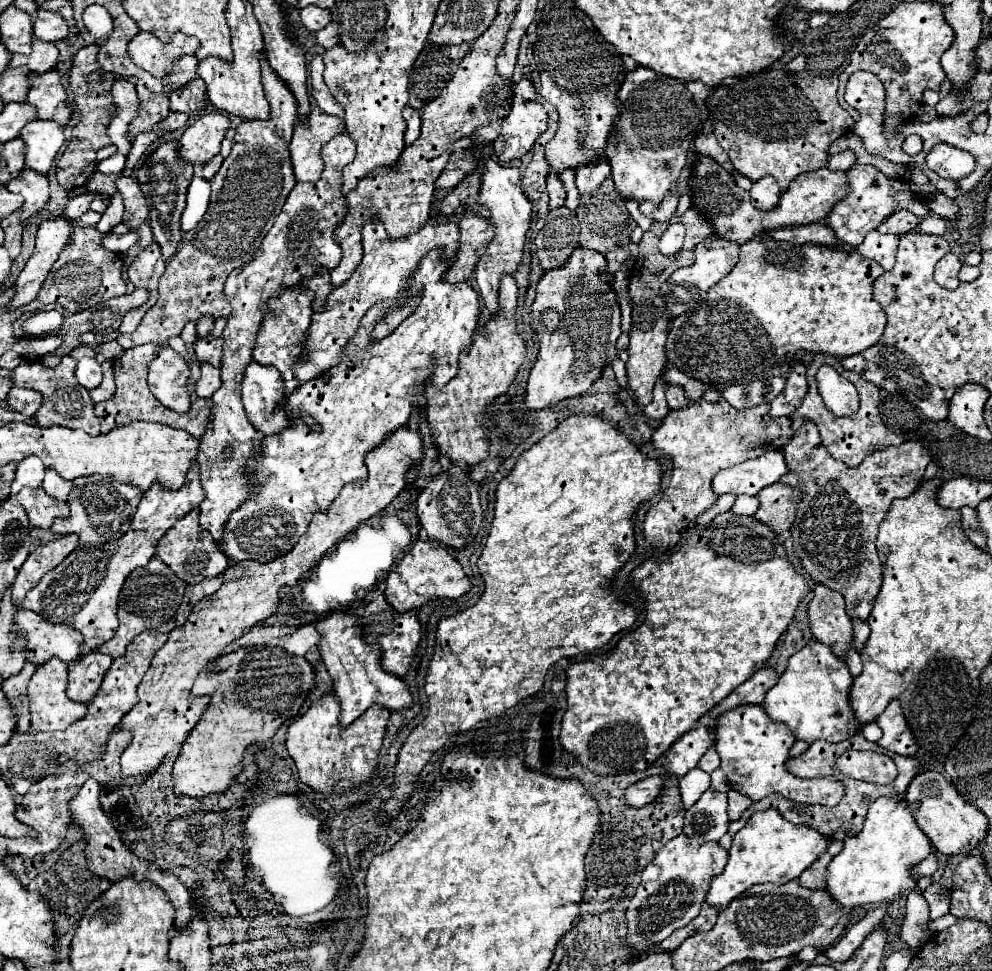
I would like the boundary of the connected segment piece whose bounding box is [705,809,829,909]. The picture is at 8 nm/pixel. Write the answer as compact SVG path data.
M777 809L757 811L749 817L745 827L733 837L733 845L729 849L729 861L723 873L711 877L711 887L705 897L705 905L725 909L735 897L739 897L745 889L755 883L775 883L783 885L785 881L797 879L815 857L827 851L829 839L823 837L819 831L807 825L795 825Z

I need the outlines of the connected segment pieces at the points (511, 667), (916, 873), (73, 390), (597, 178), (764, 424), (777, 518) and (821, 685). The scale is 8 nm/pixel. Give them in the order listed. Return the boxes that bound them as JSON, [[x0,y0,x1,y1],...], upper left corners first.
[[379,413,663,819],[909,849,937,883],[9,355,99,435],[575,159,611,195],[643,399,793,549],[753,485,795,535],[763,639,859,743]]

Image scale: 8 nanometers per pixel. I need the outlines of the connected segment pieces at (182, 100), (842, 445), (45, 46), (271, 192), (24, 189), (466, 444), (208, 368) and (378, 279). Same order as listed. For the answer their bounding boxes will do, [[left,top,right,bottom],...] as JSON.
[[171,77,205,113],[791,353,903,467],[9,39,59,75],[117,53,297,413],[7,167,49,221],[423,273,525,465],[195,363,221,397],[293,215,459,385]]

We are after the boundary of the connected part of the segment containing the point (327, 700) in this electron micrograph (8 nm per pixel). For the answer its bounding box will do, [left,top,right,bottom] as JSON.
[287,691,391,793]

